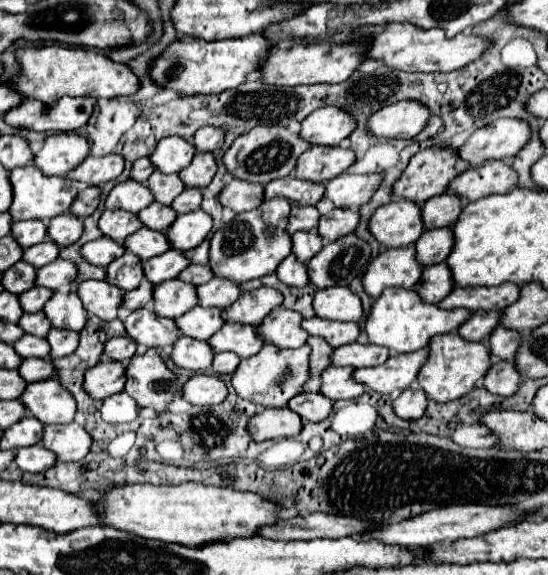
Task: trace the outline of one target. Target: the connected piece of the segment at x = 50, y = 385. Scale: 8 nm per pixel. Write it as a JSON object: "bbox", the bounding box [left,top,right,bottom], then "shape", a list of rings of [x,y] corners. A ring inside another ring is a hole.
{"bbox":[20,377,76,425],"shape":[[[54,377],[28,383],[24,393],[20,395],[20,403],[42,425],[68,423],[68,421],[72,423],[76,415],[74,397]]]}

